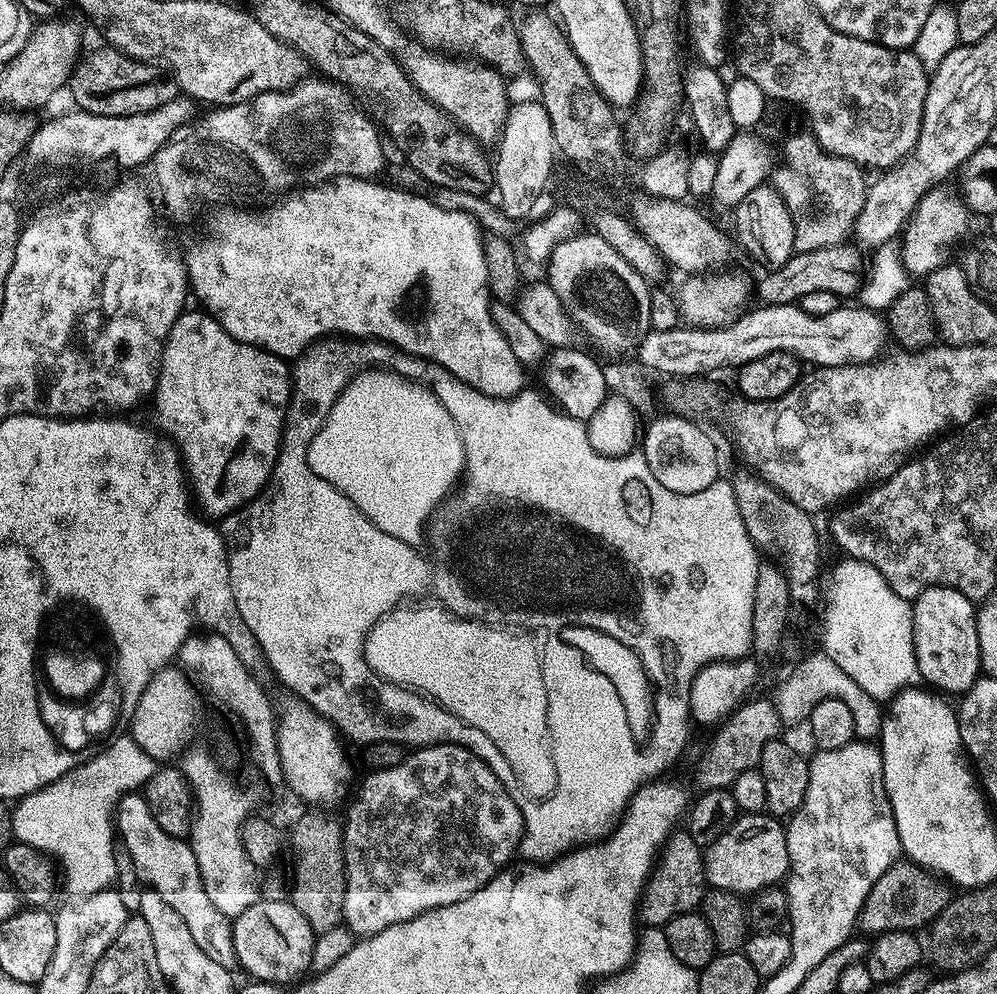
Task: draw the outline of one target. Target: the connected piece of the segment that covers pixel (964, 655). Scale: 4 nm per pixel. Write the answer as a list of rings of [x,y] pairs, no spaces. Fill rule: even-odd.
[[[925,588],[912,604],[913,646],[919,679],[925,685],[933,684],[928,686],[937,693],[963,694],[970,691],[976,680],[981,679],[977,611],[973,601],[953,588]]]

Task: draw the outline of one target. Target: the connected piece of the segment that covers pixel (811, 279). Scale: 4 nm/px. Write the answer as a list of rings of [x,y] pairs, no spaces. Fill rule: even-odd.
[[[837,246],[835,248],[819,248],[809,252],[796,252],[782,266],[765,271],[765,276],[754,284],[754,296],[765,304],[796,304],[806,294],[814,294],[818,290],[826,290],[838,298],[844,298],[857,291],[862,282],[861,273],[856,273],[860,264],[859,256],[852,250]]]

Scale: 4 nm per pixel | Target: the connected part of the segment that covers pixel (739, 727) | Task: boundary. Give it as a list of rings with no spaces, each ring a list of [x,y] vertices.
[[[745,699],[740,707],[715,729],[716,737],[708,744],[700,765],[696,768],[696,780],[701,789],[731,789],[734,778],[742,774],[742,770],[757,767],[762,758],[762,750],[766,750],[766,742],[777,739],[781,735],[782,721],[775,703],[769,700]]]

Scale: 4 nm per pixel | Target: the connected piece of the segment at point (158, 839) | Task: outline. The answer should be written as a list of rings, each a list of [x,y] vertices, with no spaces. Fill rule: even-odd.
[[[125,794],[116,801],[114,805],[114,828],[119,839],[120,836],[124,839],[124,848],[128,851],[129,858],[132,859],[132,868],[136,871],[137,878],[144,883],[144,886],[158,893],[162,902],[166,902],[174,910],[178,910],[178,914],[182,914],[182,922],[186,922],[194,942],[198,942],[198,946],[205,952],[206,958],[214,958],[214,962],[218,962],[230,970],[235,969],[237,962],[232,946],[232,925],[229,917],[224,916],[222,910],[218,910],[218,906],[214,906],[214,902],[210,902],[210,898],[204,889],[202,874],[198,870],[198,858],[194,858],[191,843],[187,839],[166,834],[166,830],[162,830],[162,826],[158,826],[158,822],[154,822],[144,797],[140,794]]]

